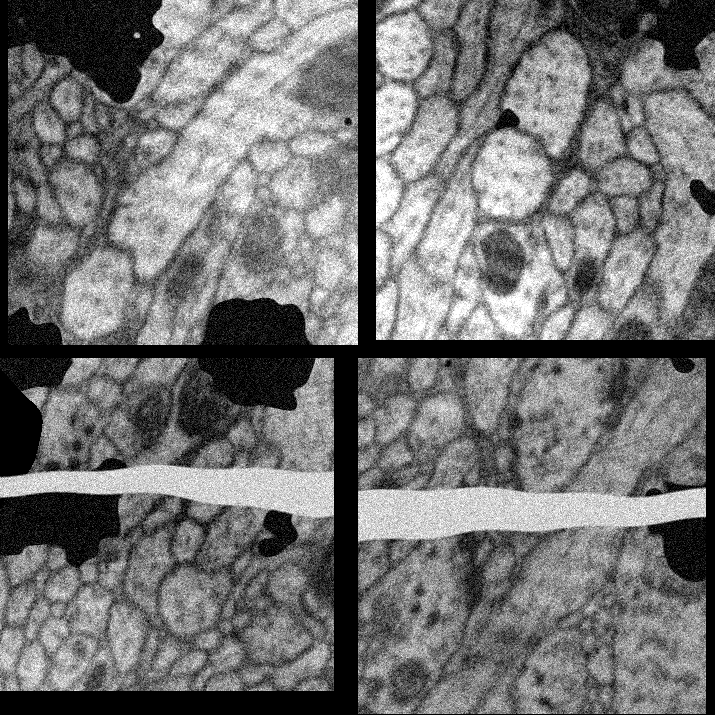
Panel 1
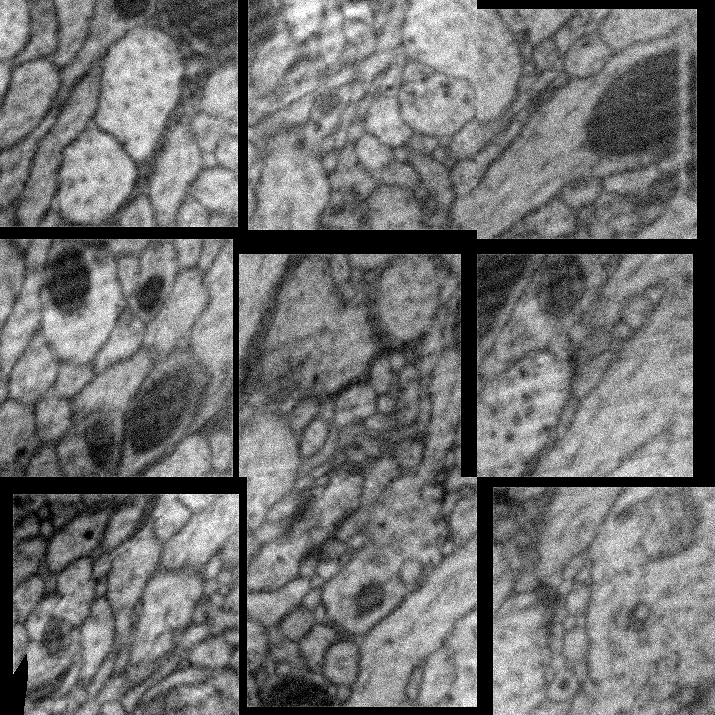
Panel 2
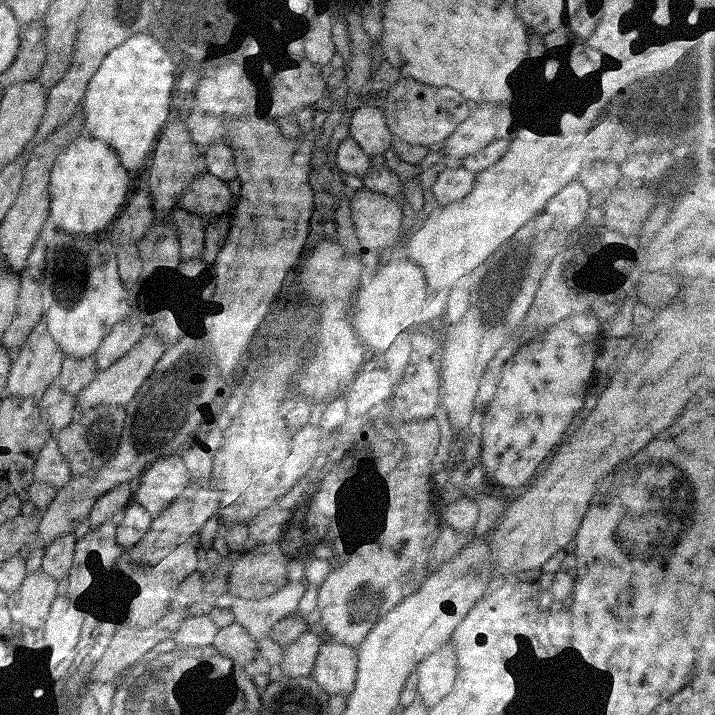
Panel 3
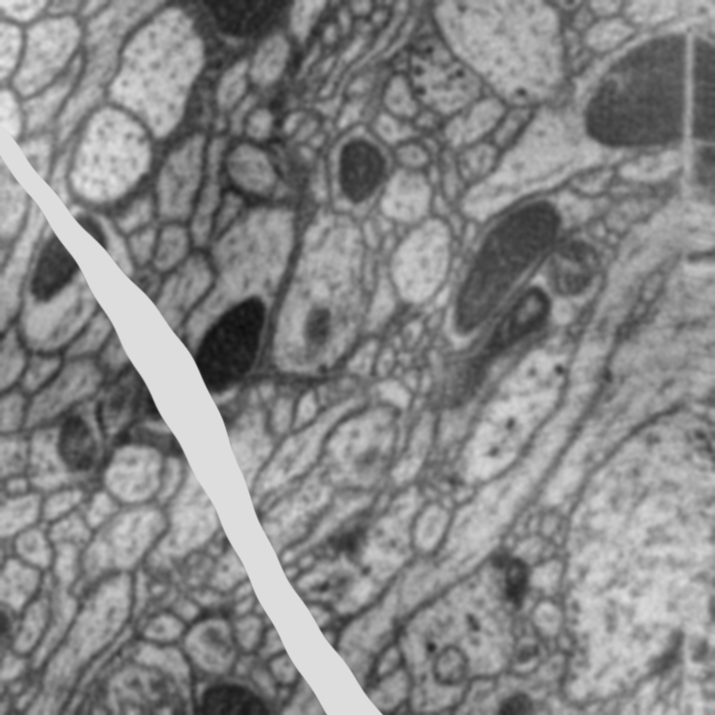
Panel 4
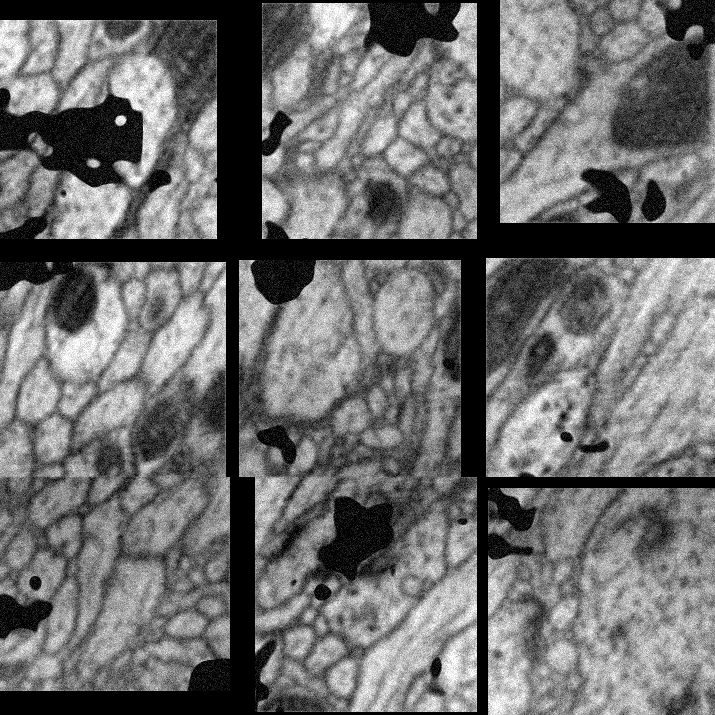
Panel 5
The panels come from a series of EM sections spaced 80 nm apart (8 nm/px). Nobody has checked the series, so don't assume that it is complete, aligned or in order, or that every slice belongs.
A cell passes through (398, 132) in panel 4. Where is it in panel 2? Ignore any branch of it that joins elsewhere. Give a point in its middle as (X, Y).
(371, 154)

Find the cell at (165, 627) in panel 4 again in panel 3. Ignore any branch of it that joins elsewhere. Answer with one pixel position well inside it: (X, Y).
(198, 632)

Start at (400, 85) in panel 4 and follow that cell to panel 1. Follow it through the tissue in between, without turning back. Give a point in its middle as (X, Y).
(67, 97)

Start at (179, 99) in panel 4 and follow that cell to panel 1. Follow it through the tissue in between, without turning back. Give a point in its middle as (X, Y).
(547, 98)

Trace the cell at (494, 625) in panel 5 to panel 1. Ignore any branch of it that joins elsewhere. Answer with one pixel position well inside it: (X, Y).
(551, 688)

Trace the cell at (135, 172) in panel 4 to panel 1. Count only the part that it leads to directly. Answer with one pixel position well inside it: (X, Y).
(512, 174)

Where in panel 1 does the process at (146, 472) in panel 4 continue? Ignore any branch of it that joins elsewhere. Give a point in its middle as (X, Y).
(209, 462)

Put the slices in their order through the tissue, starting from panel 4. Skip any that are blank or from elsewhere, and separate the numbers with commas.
4, 5, 2, 3, 1

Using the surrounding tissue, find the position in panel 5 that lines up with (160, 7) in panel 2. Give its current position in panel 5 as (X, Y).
(149, 27)

